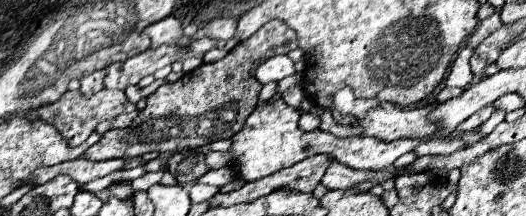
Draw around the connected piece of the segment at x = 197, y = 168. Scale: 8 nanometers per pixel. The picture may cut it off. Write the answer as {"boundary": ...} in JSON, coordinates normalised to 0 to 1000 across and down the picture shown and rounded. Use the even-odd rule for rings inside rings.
{"boundary":[[[363,694],[363,704],[340,704],[325,722],[317,787],[333,815],[340,852],[363,852],[375,843],[386,806],[394,806],[397,769],[382,694]]]}

